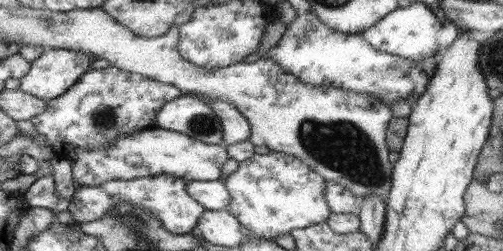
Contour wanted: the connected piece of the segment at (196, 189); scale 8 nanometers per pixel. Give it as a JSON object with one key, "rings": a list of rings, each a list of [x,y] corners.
{"rings":[[[221,180],[216,181],[188,181],[188,192],[202,206],[212,211],[224,211],[230,205],[232,196],[228,186]]]}

